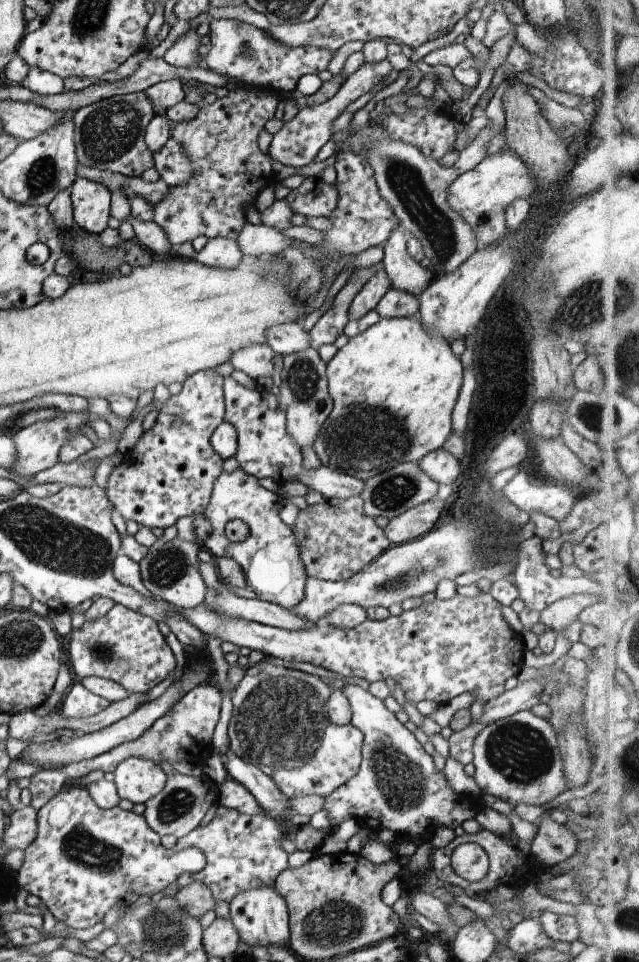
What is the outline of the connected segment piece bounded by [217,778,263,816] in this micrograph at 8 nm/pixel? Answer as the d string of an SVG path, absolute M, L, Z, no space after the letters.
M228 778L217 789L220 792L218 803L221 806L252 816L263 812L254 795L237 780Z

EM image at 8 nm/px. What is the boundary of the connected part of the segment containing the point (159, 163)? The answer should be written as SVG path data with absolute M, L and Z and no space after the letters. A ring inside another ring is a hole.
M172 136L159 151L153 153L153 163L169 187L185 183L193 173L193 166L183 153L182 145Z

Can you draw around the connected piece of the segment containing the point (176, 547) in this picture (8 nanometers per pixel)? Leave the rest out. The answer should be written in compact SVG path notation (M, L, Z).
M179 537L169 542L164 542L158 538L156 542L148 549L146 556L139 562L144 586L158 599L178 609L193 609L205 602L207 587L198 571L198 552L202 550L202 545L198 542L186 542Z

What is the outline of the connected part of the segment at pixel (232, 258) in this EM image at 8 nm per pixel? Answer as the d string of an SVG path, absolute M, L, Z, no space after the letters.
M226 237L209 238L206 244L194 254L194 259L200 264L232 270L240 263L242 254L237 241Z

